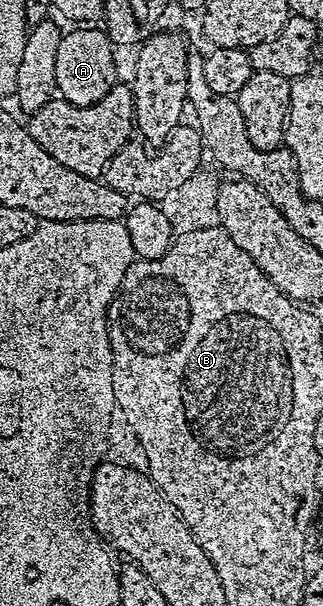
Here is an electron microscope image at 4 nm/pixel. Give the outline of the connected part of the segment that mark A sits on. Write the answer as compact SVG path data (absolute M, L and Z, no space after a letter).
M77 25L66 30L59 41L59 54L55 60L55 81L57 95L71 105L86 107L95 105L118 82L117 59L113 56L115 45L104 30L93 25Z

